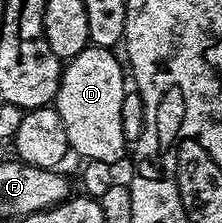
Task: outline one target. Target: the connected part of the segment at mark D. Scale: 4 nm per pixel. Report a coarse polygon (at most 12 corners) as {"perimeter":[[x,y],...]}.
{"perimeter":[[89,44],[54,107],[84,161],[124,153],[126,69]]}

